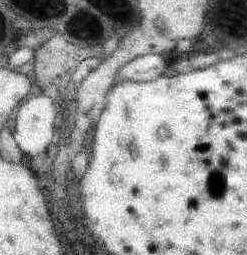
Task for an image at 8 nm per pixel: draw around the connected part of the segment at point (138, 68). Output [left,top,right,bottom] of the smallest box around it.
[116,54,170,81]

